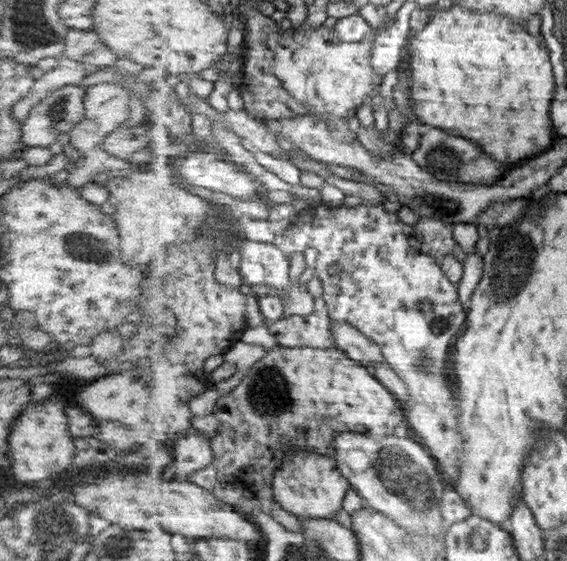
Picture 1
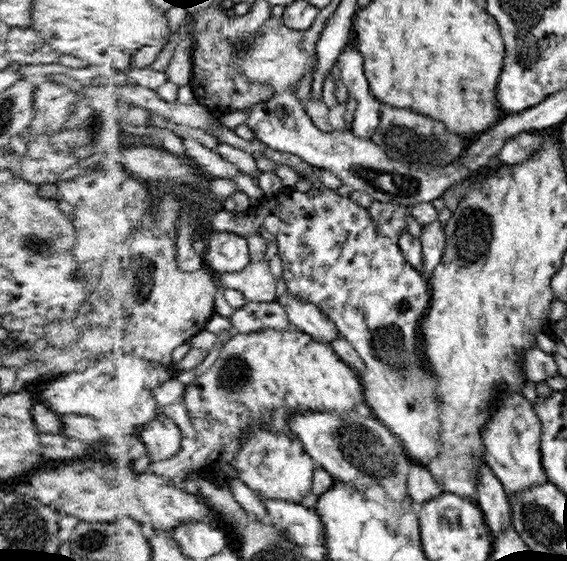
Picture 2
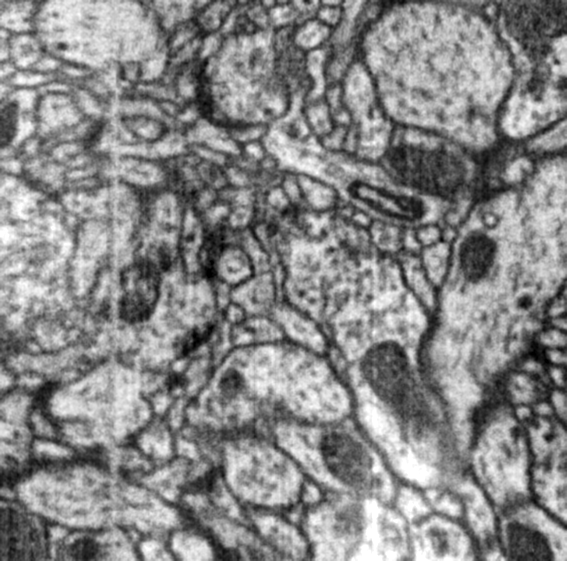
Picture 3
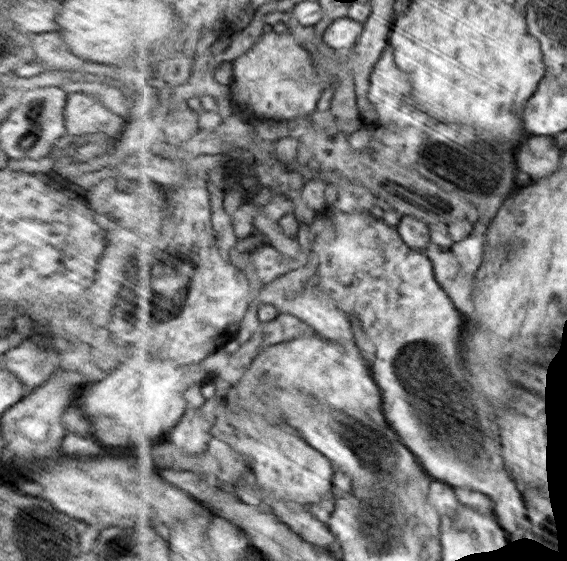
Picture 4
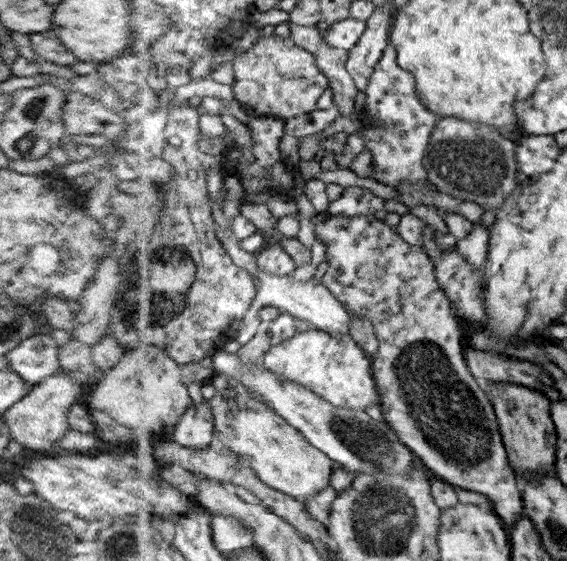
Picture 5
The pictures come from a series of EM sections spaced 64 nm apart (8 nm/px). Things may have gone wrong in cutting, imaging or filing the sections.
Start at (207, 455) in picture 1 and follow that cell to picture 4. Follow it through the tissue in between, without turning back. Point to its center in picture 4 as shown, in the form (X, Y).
(193, 435)

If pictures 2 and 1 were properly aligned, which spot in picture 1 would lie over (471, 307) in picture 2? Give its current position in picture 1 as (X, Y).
(511, 330)

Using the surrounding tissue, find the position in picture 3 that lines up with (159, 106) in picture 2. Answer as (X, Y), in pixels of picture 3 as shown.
(164, 119)

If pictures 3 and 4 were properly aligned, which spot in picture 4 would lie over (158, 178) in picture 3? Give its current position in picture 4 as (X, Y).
(187, 177)

